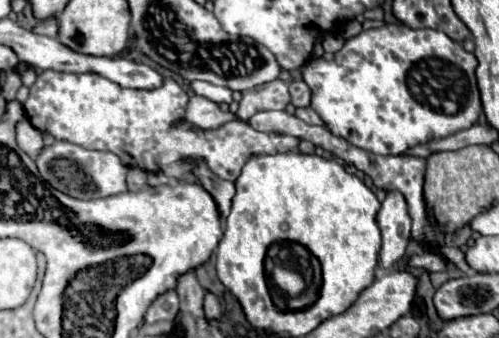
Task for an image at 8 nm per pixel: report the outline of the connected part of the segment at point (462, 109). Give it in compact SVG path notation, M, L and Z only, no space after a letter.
M383 25L383 27L377 27L377 29L361 31L359 35L347 39L331 61L323 59L323 57L311 57L299 69L299 77L311 89L311 109L323 119L325 127L333 135L343 137L351 145L361 147L365 151L371 151L375 155L399 155L399 153L403 153L403 151L407 151L407 149L411 149L411 147L415 147L419 143L427 143L427 141L433 141L433 139L443 139L443 137L449 137L451 133L457 133L459 129L467 129L467 125L473 125L479 119L479 115L481 115L481 97L479 97L479 89L477 89L475 67L477 67L475 55L467 53L461 43L449 39L443 31L435 31L435 29L409 29L405 25Z

